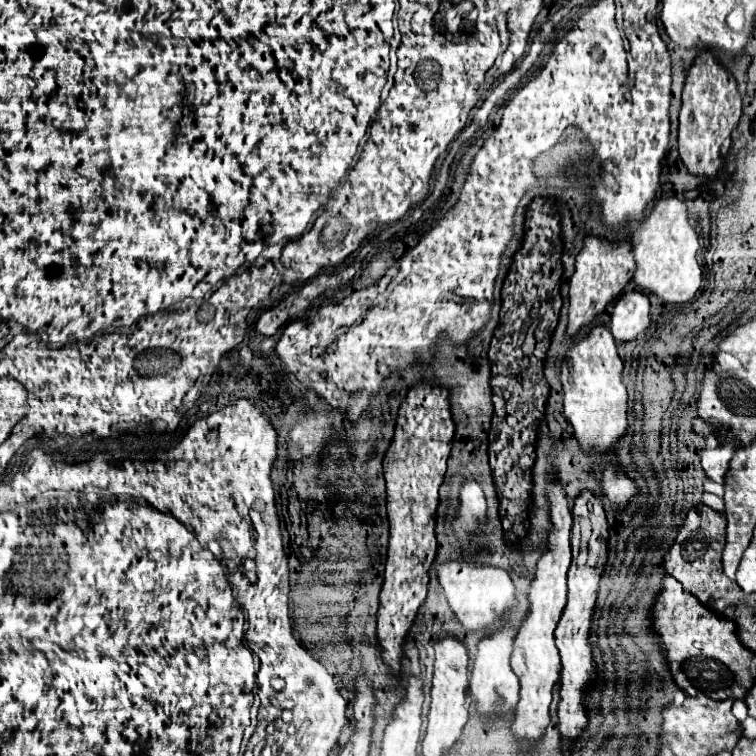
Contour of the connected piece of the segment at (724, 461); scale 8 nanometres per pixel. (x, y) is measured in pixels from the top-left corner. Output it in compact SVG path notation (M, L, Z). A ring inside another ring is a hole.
M726 444L716 449L704 449L700 455L700 465L704 469L704 473L708 475L708 479L722 483L724 475L728 471L728 463L734 455L736 444Z

